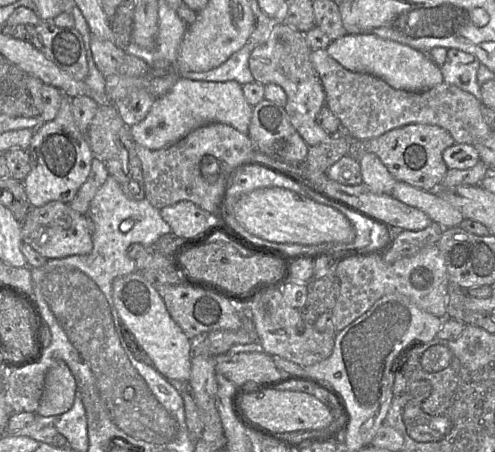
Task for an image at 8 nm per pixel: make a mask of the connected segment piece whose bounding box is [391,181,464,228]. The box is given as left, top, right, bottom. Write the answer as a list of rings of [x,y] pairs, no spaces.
[[[397,181],[391,195],[397,200],[423,211],[432,221],[439,223],[443,228],[457,227],[464,219],[457,208],[441,198],[434,190],[421,190],[405,182]]]

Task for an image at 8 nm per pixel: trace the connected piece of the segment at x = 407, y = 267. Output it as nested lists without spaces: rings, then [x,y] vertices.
[[[438,245],[424,248],[417,254],[393,263],[385,262],[382,255],[350,256],[337,260],[338,294],[332,309],[336,332],[343,330],[365,314],[385,295],[400,293],[407,296],[420,309],[446,319],[449,275]]]

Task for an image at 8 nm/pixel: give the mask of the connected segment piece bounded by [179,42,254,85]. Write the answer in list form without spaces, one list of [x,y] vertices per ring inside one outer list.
[[[246,42],[239,50],[234,52],[224,63],[207,71],[190,72],[193,74],[182,75],[181,78],[198,81],[227,82],[235,81],[240,85],[254,81],[249,69],[250,53],[253,46]]]

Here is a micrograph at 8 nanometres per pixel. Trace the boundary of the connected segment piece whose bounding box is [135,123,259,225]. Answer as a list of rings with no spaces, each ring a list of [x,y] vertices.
[[[214,123],[200,127],[190,132],[178,142],[159,150],[149,150],[140,145],[135,147],[141,162],[142,176],[145,188],[145,199],[157,210],[175,205],[181,201],[189,201],[214,216],[218,225],[227,221],[227,183],[239,167],[245,164],[257,164],[253,158],[256,147],[248,134],[243,134],[233,127]]]

